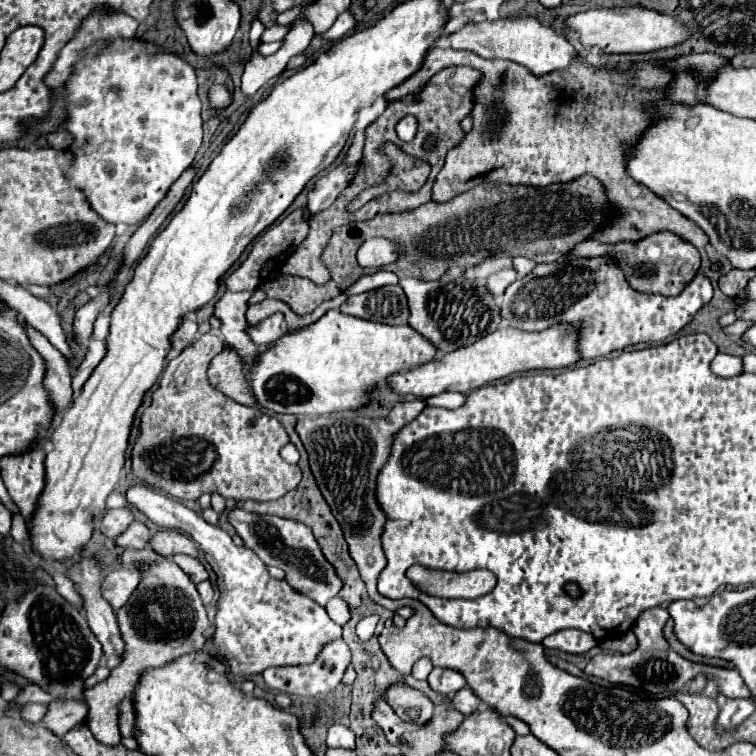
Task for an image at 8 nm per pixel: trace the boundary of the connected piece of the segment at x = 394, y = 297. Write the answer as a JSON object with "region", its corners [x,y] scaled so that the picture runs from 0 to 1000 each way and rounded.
{"region":[[[509,377],[491,388],[464,390],[451,403],[451,414],[509,430],[536,430],[541,419],[538,396],[528,377]]]}

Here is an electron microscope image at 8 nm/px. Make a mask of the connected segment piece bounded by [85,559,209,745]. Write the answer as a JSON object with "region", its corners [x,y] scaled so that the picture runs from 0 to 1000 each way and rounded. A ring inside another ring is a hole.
{"region":[[[226,739],[202,742],[200,747],[192,747],[187,753],[184,779],[179,779],[168,800],[155,808],[155,824],[160,832],[160,843],[165,845],[163,877],[147,888],[142,901],[120,909],[112,917],[118,933],[115,959],[128,980],[139,985],[160,983],[152,933],[157,933],[163,922],[179,914],[179,906],[184,906],[184,896],[189,893],[189,888],[197,882],[221,880],[221,874],[231,874],[231,869],[242,869],[253,861],[266,861],[271,851],[269,835],[276,829],[274,808],[266,798],[258,771],[253,771],[253,766]]]}

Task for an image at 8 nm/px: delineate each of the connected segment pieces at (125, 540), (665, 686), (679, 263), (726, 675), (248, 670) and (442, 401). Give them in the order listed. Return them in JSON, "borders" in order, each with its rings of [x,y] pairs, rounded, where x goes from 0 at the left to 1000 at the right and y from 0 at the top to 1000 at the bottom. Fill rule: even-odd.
{"borders":[[[[173,692],[165,705],[152,710],[152,721],[163,726],[192,726],[194,716],[200,710],[200,702],[189,692]]],[[[866,803],[866,806],[856,806],[851,808],[840,827],[837,827],[837,837],[843,840],[845,845],[845,856],[843,861],[832,864],[832,866],[787,866],[776,882],[774,882],[774,893],[779,896],[792,896],[792,898],[800,898],[811,906],[832,906],[832,909],[843,909],[843,911],[851,911],[856,914],[858,919],[864,922],[888,922],[893,919],[893,914],[903,911],[906,901],[917,898],[922,890],[938,890],[938,882],[935,880],[927,880],[927,877],[917,877],[917,874],[909,874],[903,872],[898,864],[893,864],[880,840],[877,840],[877,829],[880,824],[885,821],[885,811],[882,806],[877,803]]],[[[866,308],[858,311],[843,321],[816,321],[816,324],[803,324],[792,319],[769,319],[761,324],[747,343],[761,343],[761,340],[806,340],[813,343],[819,356],[824,356],[824,364],[829,366],[829,374],[848,388],[872,388],[872,390],[896,390],[901,382],[906,382],[914,369],[922,364],[927,337],[925,332],[911,324],[909,319],[898,316],[890,308]]],[[[975,885],[970,888],[943,888],[951,896],[951,917],[959,922],[991,922],[991,911],[985,909]]],[[[184,636],[176,639],[165,655],[171,665],[192,679],[202,692],[218,700],[242,702],[271,731],[274,745],[287,761],[290,776],[287,813],[282,821],[282,853],[300,874],[308,896],[343,893],[356,882],[411,880],[433,848],[451,843],[454,829],[435,819],[430,803],[390,782],[380,769],[361,766],[353,758],[353,747],[348,747],[348,742],[332,726],[313,724],[306,716],[306,708],[292,697],[274,692],[255,673]]],[[[583,520],[578,525],[565,528],[565,536],[612,536],[615,533],[615,522],[607,520]]]]}

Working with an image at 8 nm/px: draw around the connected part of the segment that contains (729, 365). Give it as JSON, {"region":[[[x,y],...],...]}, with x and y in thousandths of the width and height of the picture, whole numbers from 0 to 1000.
{"region":[[[948,467],[948,472],[940,478],[940,491],[948,499],[970,499],[981,493],[983,478],[980,472],[959,470],[959,467]]]}

